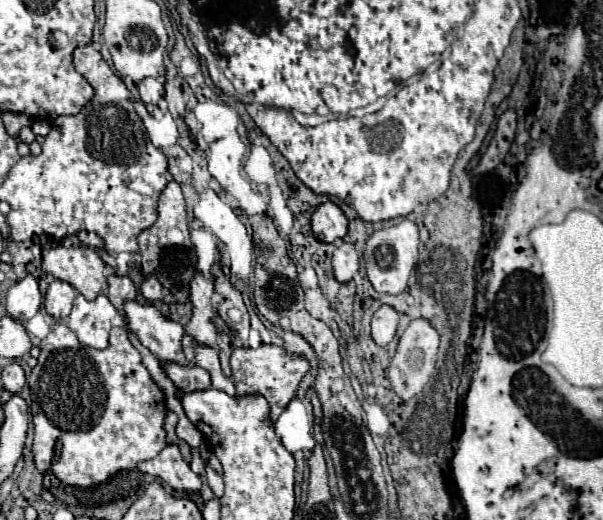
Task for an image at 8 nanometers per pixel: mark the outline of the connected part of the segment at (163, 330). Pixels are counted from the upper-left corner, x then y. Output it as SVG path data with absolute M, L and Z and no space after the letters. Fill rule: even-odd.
M125 301L123 311L127 315L127 329L133 331L159 361L187 363L181 351L181 339L185 333L181 323L163 317L153 305L139 305L137 301Z

